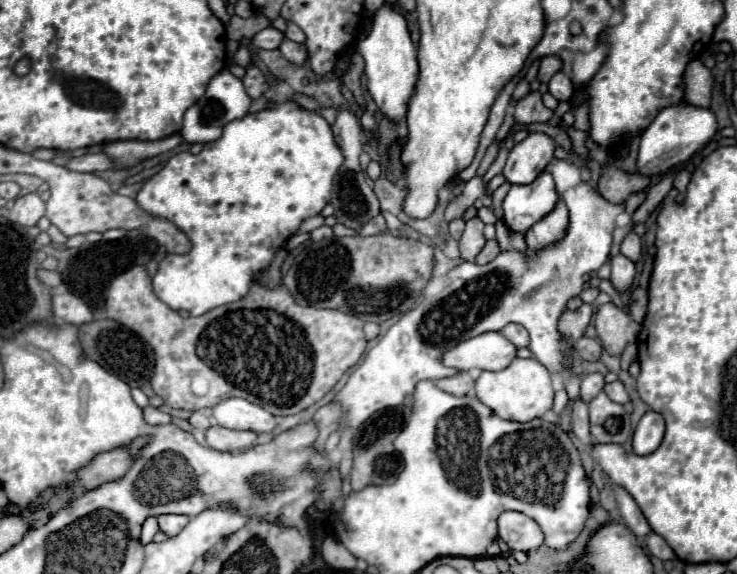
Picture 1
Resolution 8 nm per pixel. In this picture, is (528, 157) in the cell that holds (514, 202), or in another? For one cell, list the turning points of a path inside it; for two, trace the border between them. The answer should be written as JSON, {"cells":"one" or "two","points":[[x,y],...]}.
{"cells":"two","points":[[512,184],[531,184],[545,171]]}

